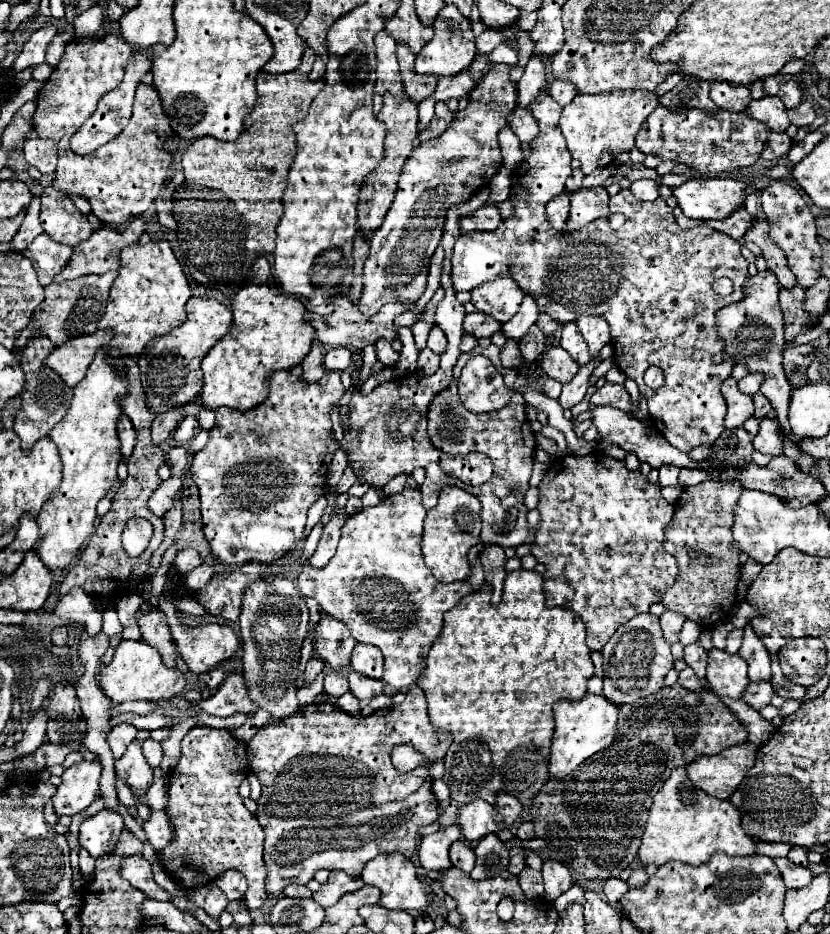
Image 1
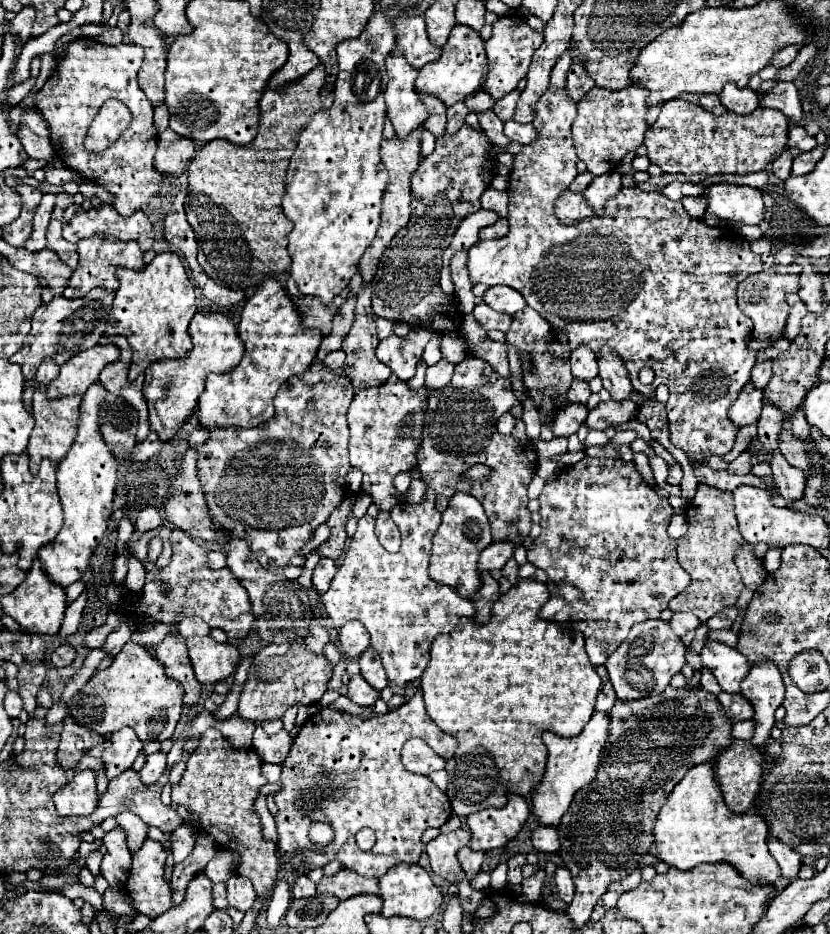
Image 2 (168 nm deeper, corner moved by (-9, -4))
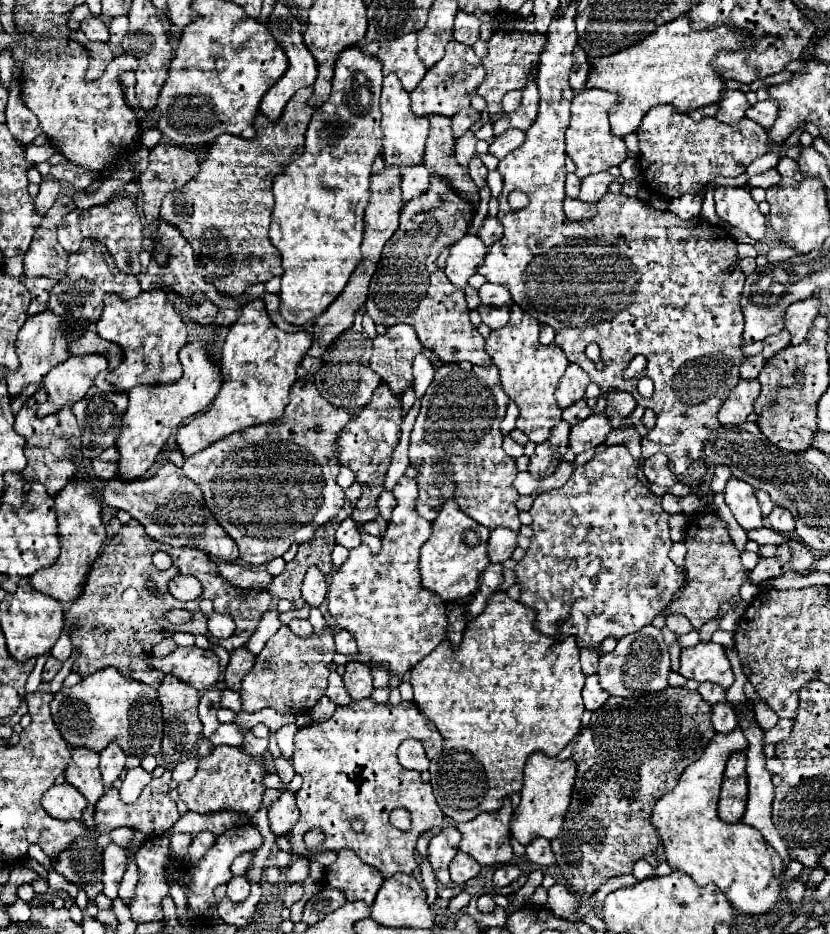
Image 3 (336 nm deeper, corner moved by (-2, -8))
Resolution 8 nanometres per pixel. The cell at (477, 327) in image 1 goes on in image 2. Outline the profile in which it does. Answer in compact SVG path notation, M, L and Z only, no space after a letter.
M478 304L474 308L474 318L476 322L484 328L484 330L500 330L500 332L508 332L512 316L506 316L502 312L494 312L490 306L486 304Z

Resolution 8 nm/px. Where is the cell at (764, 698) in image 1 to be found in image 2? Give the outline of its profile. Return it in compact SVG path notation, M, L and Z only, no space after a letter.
M720 692L720 694L718 694L718 700L720 700L720 704L724 706L726 714L728 714L734 722L748 720L748 718L754 716L754 706L752 706L750 700L744 698L742 694L726 694L726 692Z

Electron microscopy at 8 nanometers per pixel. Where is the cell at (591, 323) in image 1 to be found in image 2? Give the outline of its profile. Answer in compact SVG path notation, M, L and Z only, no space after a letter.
M602 346L598 358L598 376L604 382L604 388L610 392L612 400L624 400L632 392L632 384L628 380L628 372L622 366L622 360L612 352L610 346Z

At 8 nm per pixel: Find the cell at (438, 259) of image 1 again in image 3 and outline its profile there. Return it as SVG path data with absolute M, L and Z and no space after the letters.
M471 234L463 236L463 240L459 240L459 244L451 246L447 266L445 266L447 278L455 286L465 288L467 278L471 274L475 274L477 268L483 264L485 254L487 254L487 246L483 246L479 236L471 236Z

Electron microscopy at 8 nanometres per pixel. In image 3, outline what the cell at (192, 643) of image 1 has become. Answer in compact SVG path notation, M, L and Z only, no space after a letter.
M197 646L177 648L161 660L151 658L151 662L155 662L161 672L173 674L175 678L195 686L199 692L209 690L219 678L219 658L215 652Z

